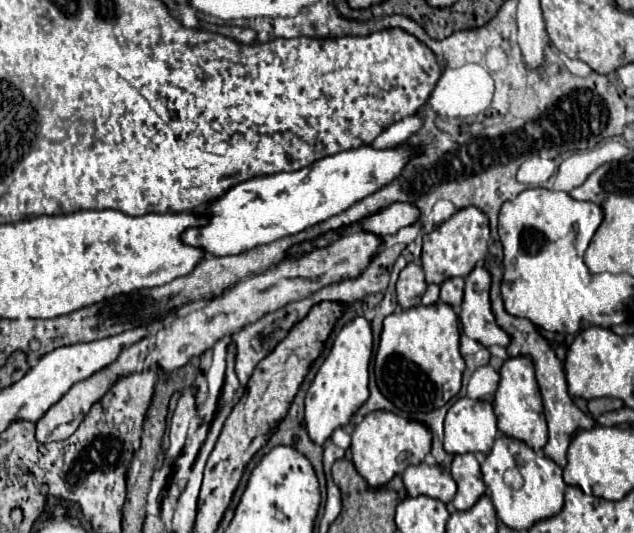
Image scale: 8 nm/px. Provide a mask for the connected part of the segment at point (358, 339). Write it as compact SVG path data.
M364 316L350 320L334 338L330 354L306 392L306 426L316 444L324 444L338 426L346 426L352 414L368 400L368 366L372 358L372 326Z

